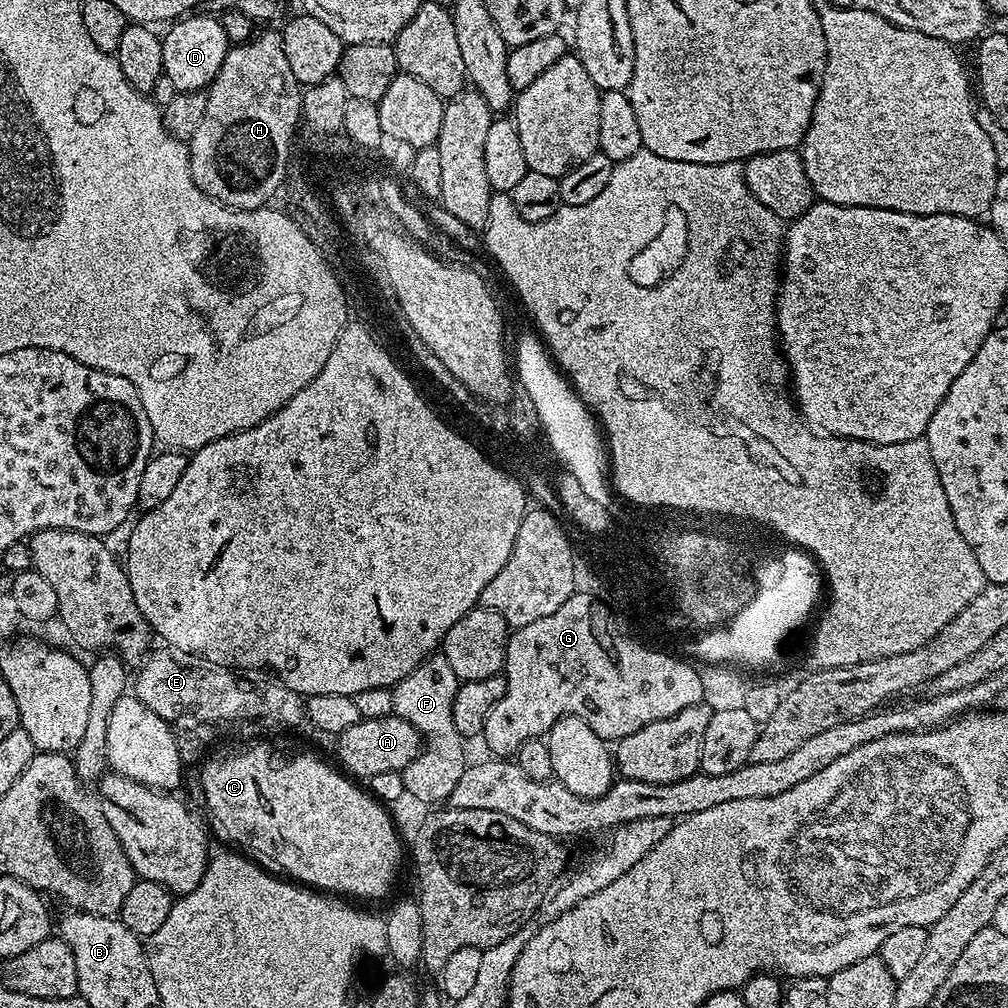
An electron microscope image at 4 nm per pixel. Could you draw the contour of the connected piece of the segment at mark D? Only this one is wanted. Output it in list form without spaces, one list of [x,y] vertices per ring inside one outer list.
[[[188,14],[177,19],[169,27],[173,28],[162,36],[163,76],[174,82],[177,92],[199,92],[207,89],[218,74],[230,47],[226,30],[215,15],[196,15],[200,14]]]

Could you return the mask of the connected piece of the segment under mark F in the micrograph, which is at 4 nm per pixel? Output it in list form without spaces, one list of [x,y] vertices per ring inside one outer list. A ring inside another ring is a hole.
[[[433,654],[392,688],[393,713],[410,722],[422,741],[420,753],[404,767],[402,773],[405,793],[420,804],[443,805],[464,773],[466,740],[454,726],[454,694],[461,683],[454,670],[450,670],[450,662],[446,662],[444,655]]]

